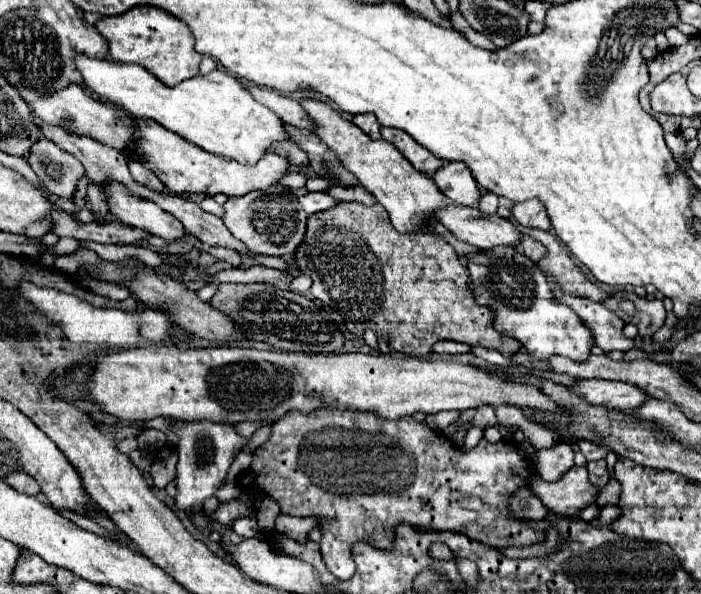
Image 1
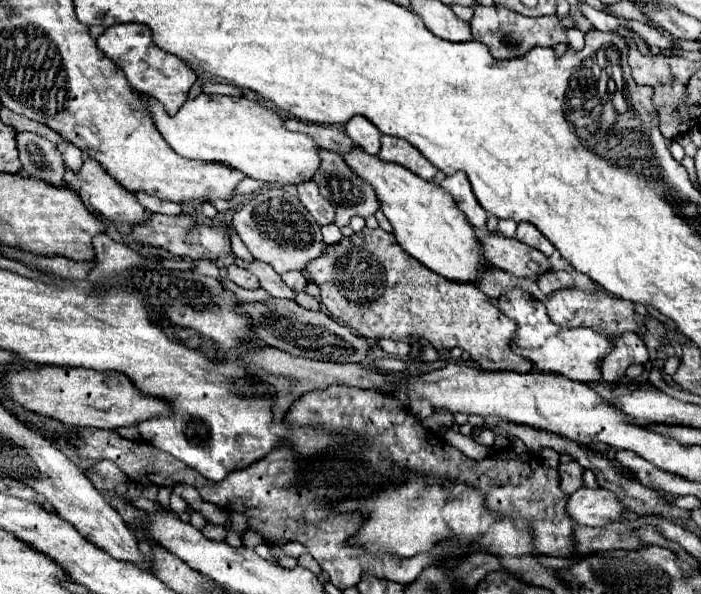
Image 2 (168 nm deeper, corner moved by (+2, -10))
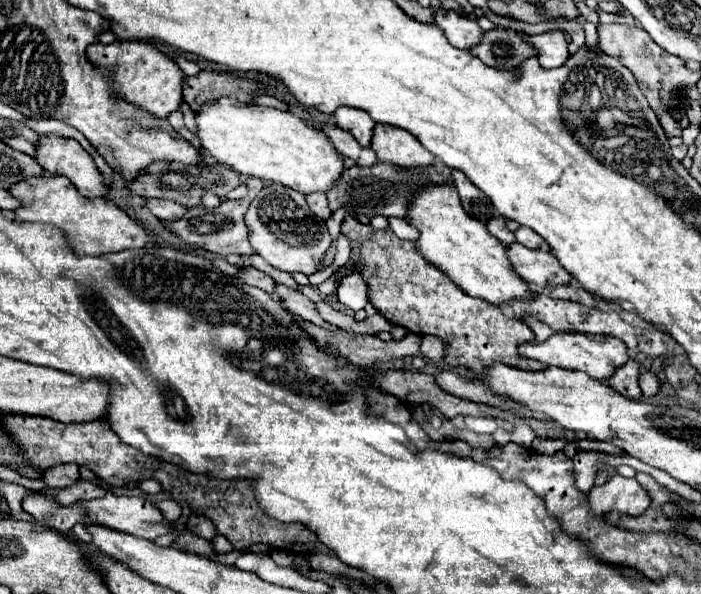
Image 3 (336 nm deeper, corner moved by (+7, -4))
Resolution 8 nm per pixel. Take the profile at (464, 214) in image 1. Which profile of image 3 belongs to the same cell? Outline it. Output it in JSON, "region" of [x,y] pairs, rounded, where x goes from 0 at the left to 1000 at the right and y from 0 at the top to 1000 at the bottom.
{"region":[[[730,407],[722,414],[722,428],[733,458],[745,471],[767,485],[810,478],[816,471],[816,465],[799,448],[793,431],[785,424],[756,421],[750,414],[742,414],[739,407]]]}

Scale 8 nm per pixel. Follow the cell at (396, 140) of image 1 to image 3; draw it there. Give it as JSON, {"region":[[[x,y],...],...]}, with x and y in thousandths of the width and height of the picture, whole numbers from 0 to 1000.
{"region":[[[536,209],[528,249],[536,256],[539,273],[556,273],[556,276],[573,279],[573,283],[608,283],[608,279],[613,279],[619,273],[619,263],[611,253],[605,253],[605,246],[588,226],[582,226],[579,219],[562,215],[562,212]]]}

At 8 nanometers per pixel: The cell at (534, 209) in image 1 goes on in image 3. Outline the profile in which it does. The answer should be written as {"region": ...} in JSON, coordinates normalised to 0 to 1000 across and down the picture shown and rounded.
{"region":[[[742,380],[742,384],[733,391],[733,397],[736,397],[736,407],[748,411],[750,418],[765,418],[765,421],[776,421],[776,424],[785,421],[785,414],[782,414],[759,384],[753,384],[753,380]]]}

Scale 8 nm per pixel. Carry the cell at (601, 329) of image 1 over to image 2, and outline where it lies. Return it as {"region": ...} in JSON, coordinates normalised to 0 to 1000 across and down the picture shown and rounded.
{"region":[[[889,562],[874,572],[877,586],[869,599],[863,599],[857,623],[860,623],[860,640],[869,646],[883,646],[892,633],[892,623],[903,613],[923,613],[926,609],[926,593],[914,566],[909,562]]]}

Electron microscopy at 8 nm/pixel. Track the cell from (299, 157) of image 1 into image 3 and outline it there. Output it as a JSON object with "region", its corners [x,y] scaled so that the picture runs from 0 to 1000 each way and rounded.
{"region":[[[445,323],[445,327],[437,327],[437,340],[442,347],[442,354],[454,364],[454,367],[471,367],[471,354],[468,354],[468,340],[465,340],[465,327],[462,323]]]}

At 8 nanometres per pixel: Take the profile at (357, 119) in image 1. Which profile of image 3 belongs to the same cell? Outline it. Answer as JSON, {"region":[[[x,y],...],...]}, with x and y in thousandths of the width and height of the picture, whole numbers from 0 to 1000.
{"region":[[[485,182],[485,185],[479,185],[476,199],[485,215],[499,222],[514,239],[514,246],[522,246],[522,249],[528,246],[536,209],[531,205],[531,199],[525,199],[525,192],[519,192],[519,185]]]}

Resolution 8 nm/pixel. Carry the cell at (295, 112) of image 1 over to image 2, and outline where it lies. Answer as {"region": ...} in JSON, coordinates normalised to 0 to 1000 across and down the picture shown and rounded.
{"region":[[[424,199],[407,202],[407,215],[444,229],[452,239],[452,246],[461,249],[461,253],[472,253],[472,256],[481,256],[481,259],[498,259],[506,249],[504,236],[498,236],[498,229],[492,222],[486,222],[484,215],[432,205],[432,202],[424,202]]]}

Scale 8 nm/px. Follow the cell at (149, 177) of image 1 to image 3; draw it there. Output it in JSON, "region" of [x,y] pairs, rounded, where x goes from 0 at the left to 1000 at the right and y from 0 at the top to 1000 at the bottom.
{"region":[[[211,333],[208,350],[228,370],[251,370],[265,357],[260,343],[248,337],[228,337],[228,333]]]}

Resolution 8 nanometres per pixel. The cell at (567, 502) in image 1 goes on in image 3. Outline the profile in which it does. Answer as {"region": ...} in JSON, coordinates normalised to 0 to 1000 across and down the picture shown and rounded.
{"region":[[[876,798],[862,818],[847,818],[836,832],[836,845],[847,865],[867,865],[879,859],[884,865],[916,869],[927,852],[927,835],[907,805]]]}

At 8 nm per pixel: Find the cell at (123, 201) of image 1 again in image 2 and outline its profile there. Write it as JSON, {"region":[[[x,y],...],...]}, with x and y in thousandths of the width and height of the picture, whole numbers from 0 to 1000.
{"region":[[[127,263],[118,266],[118,276],[116,276],[113,290],[104,290],[101,283],[93,279],[93,310],[98,316],[104,316],[113,327],[113,333],[118,337],[118,343],[124,347],[124,354],[138,360],[138,367],[144,367],[144,370],[181,374],[181,377],[204,377],[204,374],[213,370],[210,357],[195,340],[193,327],[173,316],[173,310],[167,310],[167,303],[161,303],[161,296],[155,296],[150,290],[150,283],[144,283],[144,276],[138,276],[138,269],[127,266]]]}

